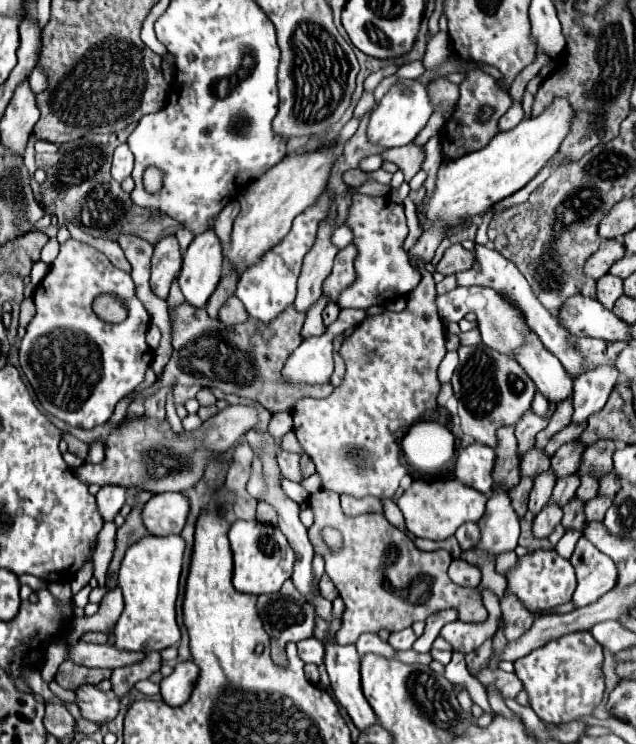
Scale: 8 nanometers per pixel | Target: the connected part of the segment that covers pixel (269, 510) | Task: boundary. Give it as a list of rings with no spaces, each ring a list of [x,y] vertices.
[[[260,501],[258,503],[258,515],[256,519],[260,523],[268,523],[268,525],[278,525],[278,515],[274,511],[274,507],[270,507],[266,501]]]

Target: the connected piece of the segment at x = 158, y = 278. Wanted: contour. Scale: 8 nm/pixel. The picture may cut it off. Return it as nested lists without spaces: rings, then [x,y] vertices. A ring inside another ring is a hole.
[[[170,235],[154,245],[150,285],[158,297],[162,297],[162,299],[168,297],[170,285],[176,279],[176,275],[180,273],[180,267],[182,267],[182,253],[180,253],[180,245],[174,235]]]

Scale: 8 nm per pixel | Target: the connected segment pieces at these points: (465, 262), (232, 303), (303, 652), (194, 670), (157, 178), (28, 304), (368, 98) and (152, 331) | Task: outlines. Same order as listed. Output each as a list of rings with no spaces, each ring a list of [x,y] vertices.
[[[452,245],[446,249],[444,257],[436,265],[436,271],[442,275],[452,275],[458,271],[472,269],[472,265],[474,265],[474,253],[464,249],[462,245]]]
[[[230,297],[230,301],[226,301],[226,305],[222,305],[222,309],[220,309],[220,321],[226,327],[244,323],[246,319],[248,319],[248,313],[246,313],[242,301],[238,301],[236,297]]]
[[[310,637],[310,639],[298,641],[298,653],[300,653],[300,657],[302,657],[304,663],[316,663],[316,665],[320,665],[324,649],[322,649],[322,643],[316,637]]]
[[[184,661],[178,663],[172,671],[172,675],[164,677],[164,681],[160,683],[162,689],[162,699],[166,703],[170,703],[172,707],[180,707],[184,705],[194,689],[196,677],[198,677],[198,665],[194,661]]]
[[[148,167],[144,171],[144,187],[148,193],[158,193],[164,183],[164,173],[158,167]]]
[[[24,299],[20,305],[20,327],[26,327],[36,315],[36,307],[32,299]]]
[[[364,91],[362,99],[358,101],[358,105],[356,105],[356,109],[354,109],[354,117],[362,117],[362,115],[364,115],[366,111],[370,111],[374,105],[376,105],[376,101],[374,101],[374,95]]]
[[[151,323],[146,333],[146,343],[150,349],[155,351],[158,348],[161,337],[162,335],[158,327]]]

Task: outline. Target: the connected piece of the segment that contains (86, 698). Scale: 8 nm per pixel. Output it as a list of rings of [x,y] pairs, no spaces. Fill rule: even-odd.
[[[82,685],[78,687],[76,697],[84,719],[90,719],[100,725],[102,721],[112,721],[118,715],[120,701],[112,691],[102,693],[94,685]]]

